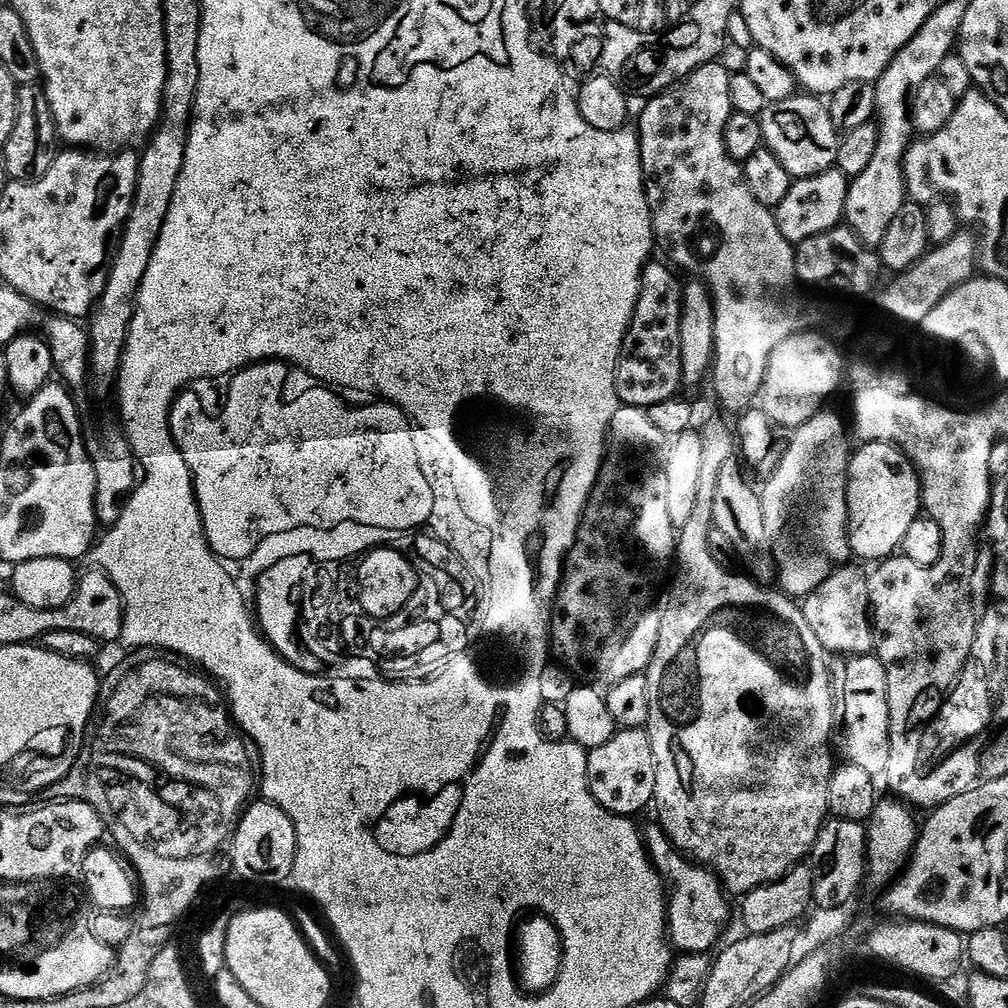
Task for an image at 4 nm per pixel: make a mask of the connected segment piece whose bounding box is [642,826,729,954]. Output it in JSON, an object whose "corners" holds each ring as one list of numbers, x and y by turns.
{"corners":[[659,826,644,828,644,843,660,875,670,885,668,896,668,939,680,954,711,953,728,928,728,900,726,889,715,872,693,862,681,854]]}

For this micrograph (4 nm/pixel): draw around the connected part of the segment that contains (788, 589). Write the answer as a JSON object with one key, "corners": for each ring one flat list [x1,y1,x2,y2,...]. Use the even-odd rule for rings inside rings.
{"corners":[[825,410,818,413,814,418,810,418,810,422,806,422,801,428,795,429,791,433,792,441,788,444,788,449,784,452,784,457,780,460,780,465,772,472,772,477,765,482,764,488,760,492,760,501,762,502,762,515,766,517,766,534,768,541,772,543,772,551,776,558,776,566,778,569,778,584,784,595,793,598,803,598,809,596,814,590,818,590,818,586,822,586,822,582,826,582,826,578,830,578,830,574,837,568,847,565,852,556,852,548,848,544,848,466,850,463,850,448,848,452,848,432,844,429,844,420,836,412]]}

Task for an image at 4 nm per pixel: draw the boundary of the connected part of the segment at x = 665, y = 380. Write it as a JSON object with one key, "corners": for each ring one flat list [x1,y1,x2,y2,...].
{"corners":[[649,262,644,267,644,273,640,276,640,297,636,303,628,332,624,335,624,345,620,347,620,360,616,364,616,393,621,405,626,408,653,408,675,397,679,393,676,391,681,391,682,388,680,374,680,307,684,301,684,289,682,280,675,276,677,273,667,263,664,264]]}

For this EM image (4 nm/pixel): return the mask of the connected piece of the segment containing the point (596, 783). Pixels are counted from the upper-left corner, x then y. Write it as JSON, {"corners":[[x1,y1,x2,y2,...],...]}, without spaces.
{"corners":[[642,728,618,730,606,746,591,749,588,785,599,804,615,816,636,818,643,808,651,809,656,799,656,759,647,731]]}

